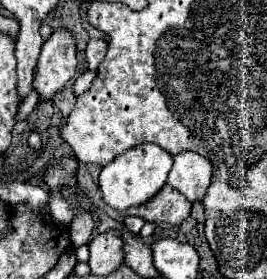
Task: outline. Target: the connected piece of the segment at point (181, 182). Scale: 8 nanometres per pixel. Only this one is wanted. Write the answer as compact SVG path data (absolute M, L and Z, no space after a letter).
M177 153L167 183L189 201L201 201L211 181L211 161L197 153Z

